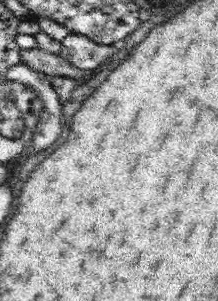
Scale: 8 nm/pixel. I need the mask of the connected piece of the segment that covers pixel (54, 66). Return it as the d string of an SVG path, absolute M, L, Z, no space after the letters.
M39 48L21 49L19 58L30 69L52 77L63 75L64 77L74 77L81 81L93 72L92 70L86 71L72 65L60 54L45 52Z

